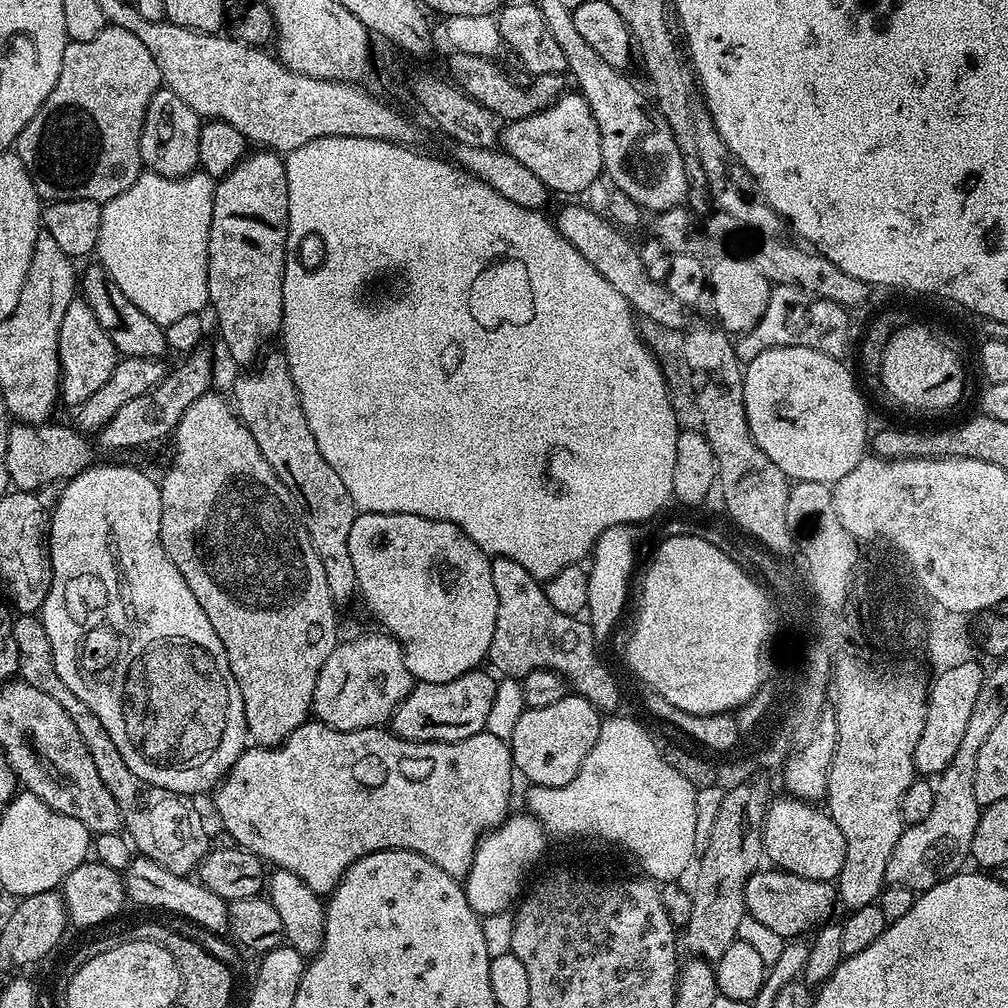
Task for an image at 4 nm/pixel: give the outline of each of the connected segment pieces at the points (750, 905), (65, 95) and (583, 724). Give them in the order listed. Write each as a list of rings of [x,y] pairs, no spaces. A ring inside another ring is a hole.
[[[775,866],[755,872],[744,887],[744,907],[747,915],[785,938],[808,934],[804,932],[831,918],[832,907],[837,907],[837,904],[837,889],[829,881],[802,878],[798,874],[782,872]]]
[[[106,26],[98,38],[90,38],[90,42],[78,42],[73,40],[66,46],[62,54],[62,70],[58,74],[58,82],[54,82],[54,90],[50,90],[50,98],[42,102],[38,114],[26,122],[22,134],[16,139],[14,151],[22,158],[26,170],[36,187],[36,193],[40,196],[41,201],[51,202],[53,200],[94,200],[97,202],[107,202],[112,200],[118,194],[125,192],[130,185],[142,174],[142,161],[140,158],[140,131],[146,118],[146,110],[154,98],[154,94],[162,86],[158,62],[150,58],[150,50],[142,46],[142,41],[135,36],[130,30],[113,28]]]
[[[575,694],[566,695],[562,702],[554,702],[554,706],[546,706],[542,710],[525,708],[522,718],[514,722],[510,741],[513,769],[519,775],[521,772],[528,784],[551,788],[566,786],[566,782],[582,770],[586,754],[594,750],[601,719],[602,714],[590,701]]]

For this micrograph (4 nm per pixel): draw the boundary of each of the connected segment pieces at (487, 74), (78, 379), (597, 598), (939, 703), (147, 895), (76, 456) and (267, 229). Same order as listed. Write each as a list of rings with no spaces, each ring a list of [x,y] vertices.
[[[453,51],[448,60],[448,72],[453,84],[462,89],[467,96],[474,98],[480,105],[486,106],[503,121],[521,120],[532,116],[552,105],[567,89],[567,77],[563,73],[540,74],[534,76],[526,88],[514,82],[495,63],[495,59],[487,56],[475,56],[469,52]]]
[[[74,298],[62,314],[62,326],[58,330],[58,354],[60,355],[60,400],[79,406],[86,402],[114,374],[118,353],[114,342],[98,324],[94,310],[83,298]]]
[[[620,525],[605,530],[592,551],[592,566],[588,568],[587,609],[592,637],[604,642],[617,624],[628,596],[628,582],[636,562],[636,536],[631,525]]]
[[[975,659],[963,662],[960,666],[951,667],[945,672],[936,672],[928,690],[928,709],[922,736],[914,751],[913,766],[924,778],[935,778],[950,766],[954,754],[958,754],[958,742],[962,742],[962,734],[966,734],[966,722],[970,722],[970,710],[974,710],[974,702],[978,698],[978,690],[982,690],[985,669],[976,665]]]
[[[137,855],[130,862],[130,866],[123,872],[124,890],[129,901],[141,904],[144,908],[157,908],[160,912],[173,912],[208,932],[228,932],[229,901],[201,884],[199,879],[179,876],[162,866],[158,862],[148,860],[145,856]]]
[[[16,422],[9,427],[6,438],[6,470],[13,489],[35,493],[47,484],[59,485],[61,482],[73,480],[78,473],[93,467],[92,448],[83,440],[85,437],[75,427],[67,428],[64,424],[56,423]]]
[[[271,150],[254,152],[245,155],[244,159],[217,183],[208,235],[208,302],[211,311],[216,311],[216,324],[220,327],[220,336],[224,339],[229,354],[238,363],[249,363],[248,365],[261,355],[260,347],[284,327],[284,253],[290,248],[288,183],[284,160]]]

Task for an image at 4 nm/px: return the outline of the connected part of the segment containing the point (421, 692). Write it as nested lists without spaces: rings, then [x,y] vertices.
[[[473,670],[450,682],[413,683],[412,693],[392,713],[390,731],[418,742],[458,742],[485,731],[498,680],[491,671],[484,671]]]

